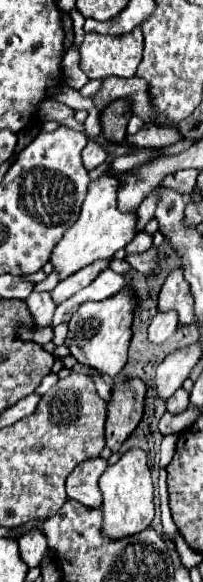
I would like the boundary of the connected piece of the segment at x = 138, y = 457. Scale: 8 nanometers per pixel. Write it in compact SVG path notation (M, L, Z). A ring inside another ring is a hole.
M141 449L127 451L115 465L109 465L99 479L99 491L103 495L103 537L117 541L147 529L153 521L153 481L147 467L147 455Z

